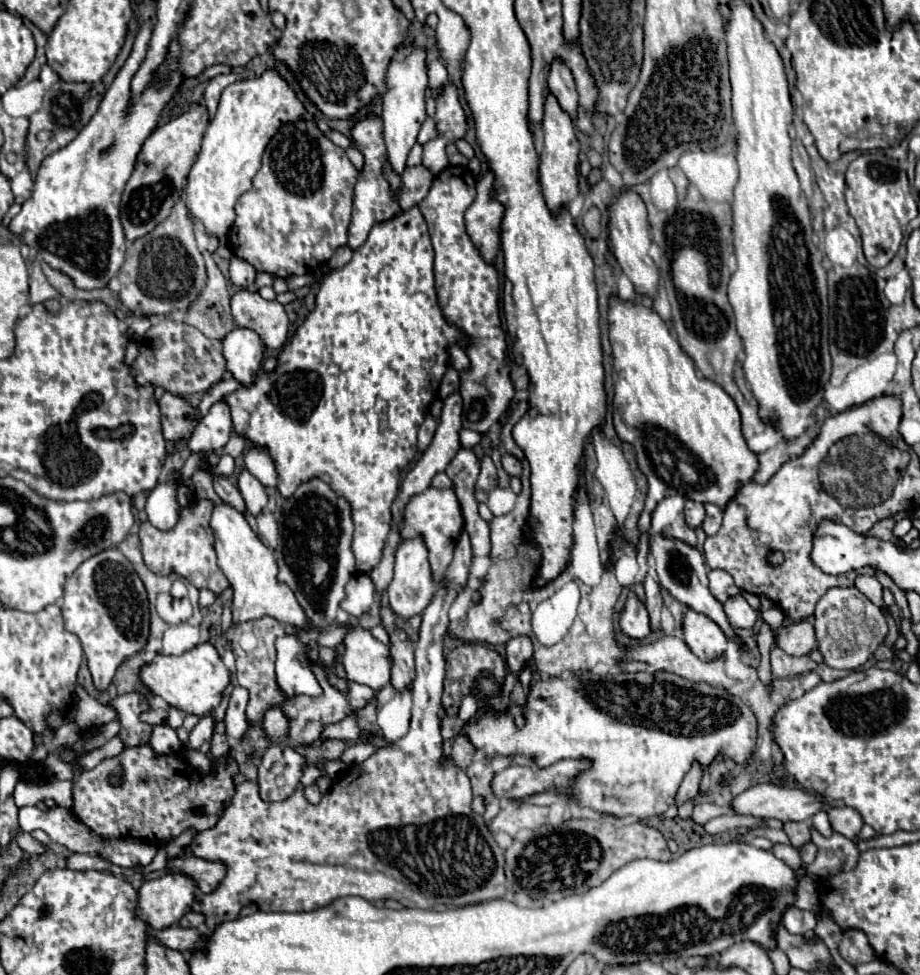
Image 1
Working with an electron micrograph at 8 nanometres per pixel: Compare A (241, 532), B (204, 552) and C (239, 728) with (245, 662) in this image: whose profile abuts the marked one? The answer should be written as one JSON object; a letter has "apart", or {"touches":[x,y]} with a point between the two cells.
{"A":{"touches":[262,616]},"B":"apart","C":{"touches":[247,704]}}

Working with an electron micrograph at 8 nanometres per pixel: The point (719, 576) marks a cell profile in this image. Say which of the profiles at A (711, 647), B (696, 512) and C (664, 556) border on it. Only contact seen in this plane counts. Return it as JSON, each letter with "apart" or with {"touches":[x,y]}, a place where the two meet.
{"A":"apart","B":"apart","C":{"touches":[710,590]}}

